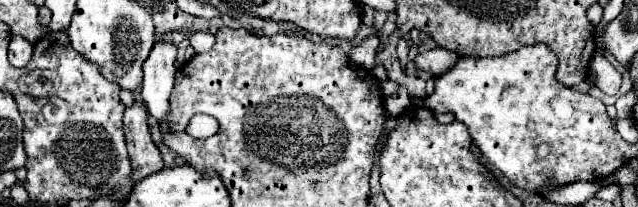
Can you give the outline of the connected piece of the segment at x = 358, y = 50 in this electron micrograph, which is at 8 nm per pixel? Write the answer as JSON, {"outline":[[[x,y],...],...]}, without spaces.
{"outline":[[[369,36],[365,42],[361,42],[359,46],[351,48],[349,58],[351,58],[351,62],[371,70],[371,68],[375,68],[375,52],[377,52],[379,46],[381,46],[379,36]]]}

